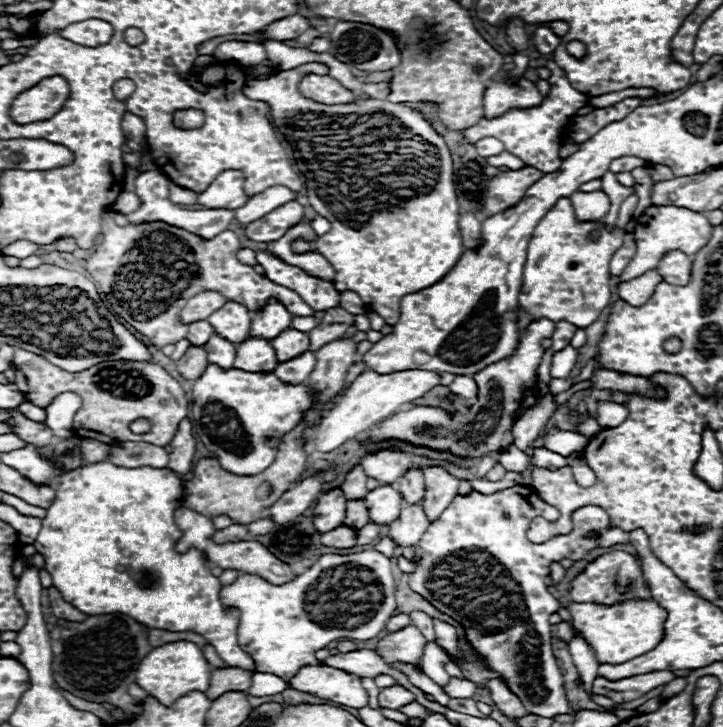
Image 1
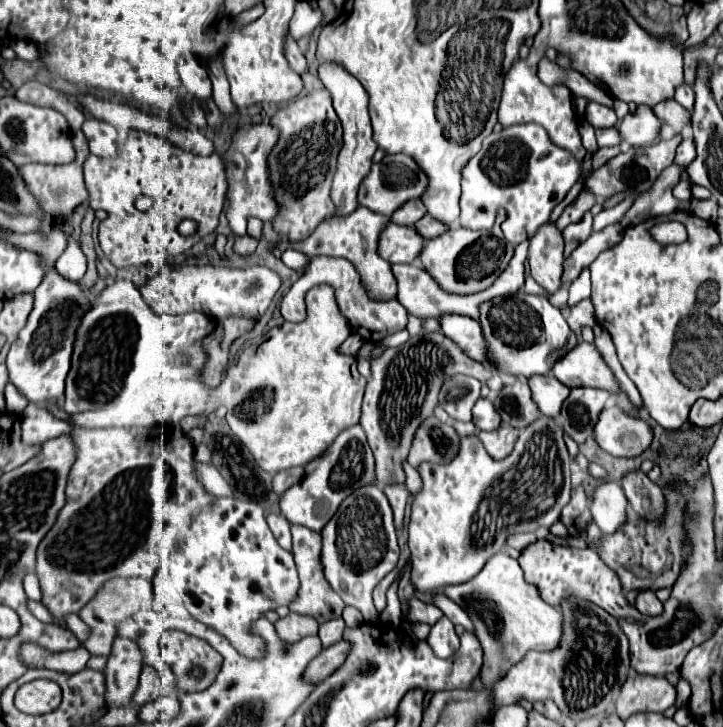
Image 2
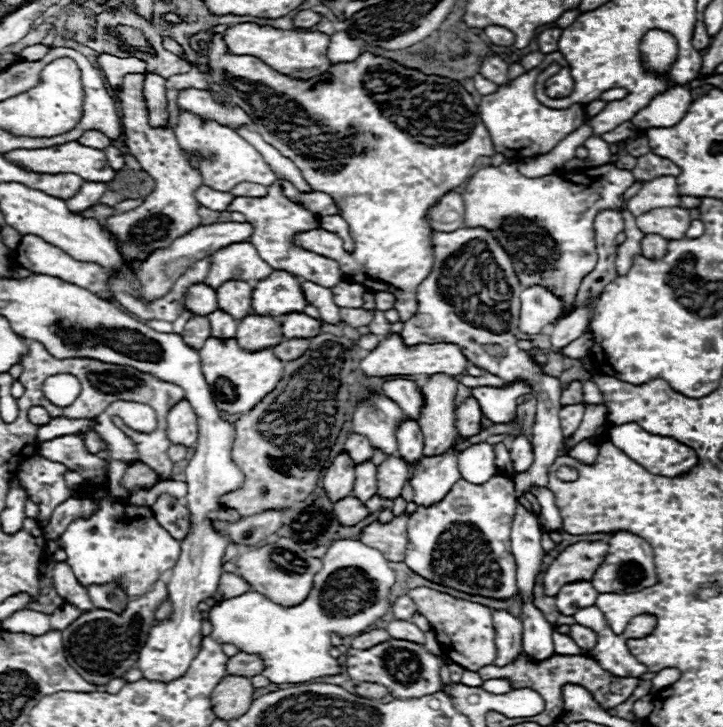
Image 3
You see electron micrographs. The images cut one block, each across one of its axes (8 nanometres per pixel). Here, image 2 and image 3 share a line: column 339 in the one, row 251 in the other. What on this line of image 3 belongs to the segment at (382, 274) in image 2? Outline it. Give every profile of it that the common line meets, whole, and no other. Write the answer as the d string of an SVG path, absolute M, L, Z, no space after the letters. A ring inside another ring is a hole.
M236 242L212 254L212 266L206 278L206 286L218 290L222 282L244 280L258 282L268 278L272 268L258 256L250 242Z

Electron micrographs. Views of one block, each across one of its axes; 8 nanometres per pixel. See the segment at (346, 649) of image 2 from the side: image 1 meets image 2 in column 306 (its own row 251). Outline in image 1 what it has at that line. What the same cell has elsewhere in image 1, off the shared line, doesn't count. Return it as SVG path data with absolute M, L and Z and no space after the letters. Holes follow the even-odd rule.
M668 250L662 260L656 266L658 274L668 284L688 284L688 276L692 270L692 258L688 254L682 254L680 250Z

